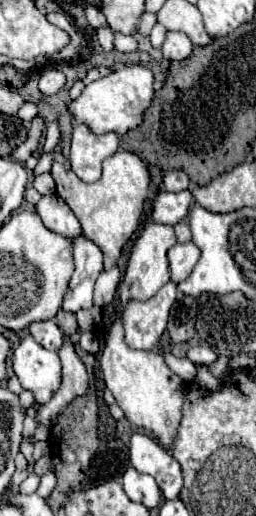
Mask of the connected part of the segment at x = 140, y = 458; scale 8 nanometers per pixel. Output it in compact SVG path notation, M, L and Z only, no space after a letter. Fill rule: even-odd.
M133 433L129 441L129 459L137 471L149 473L159 483L165 499L177 499L183 487L179 461L145 433Z

